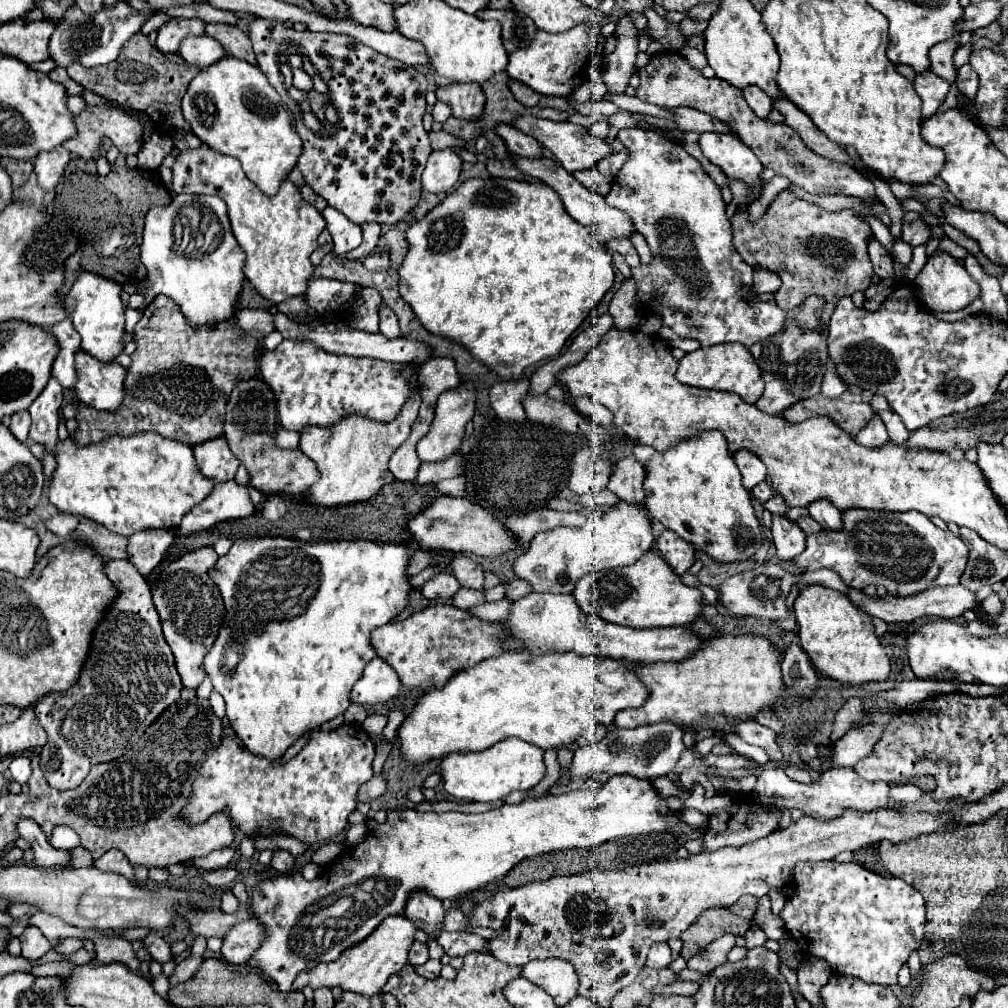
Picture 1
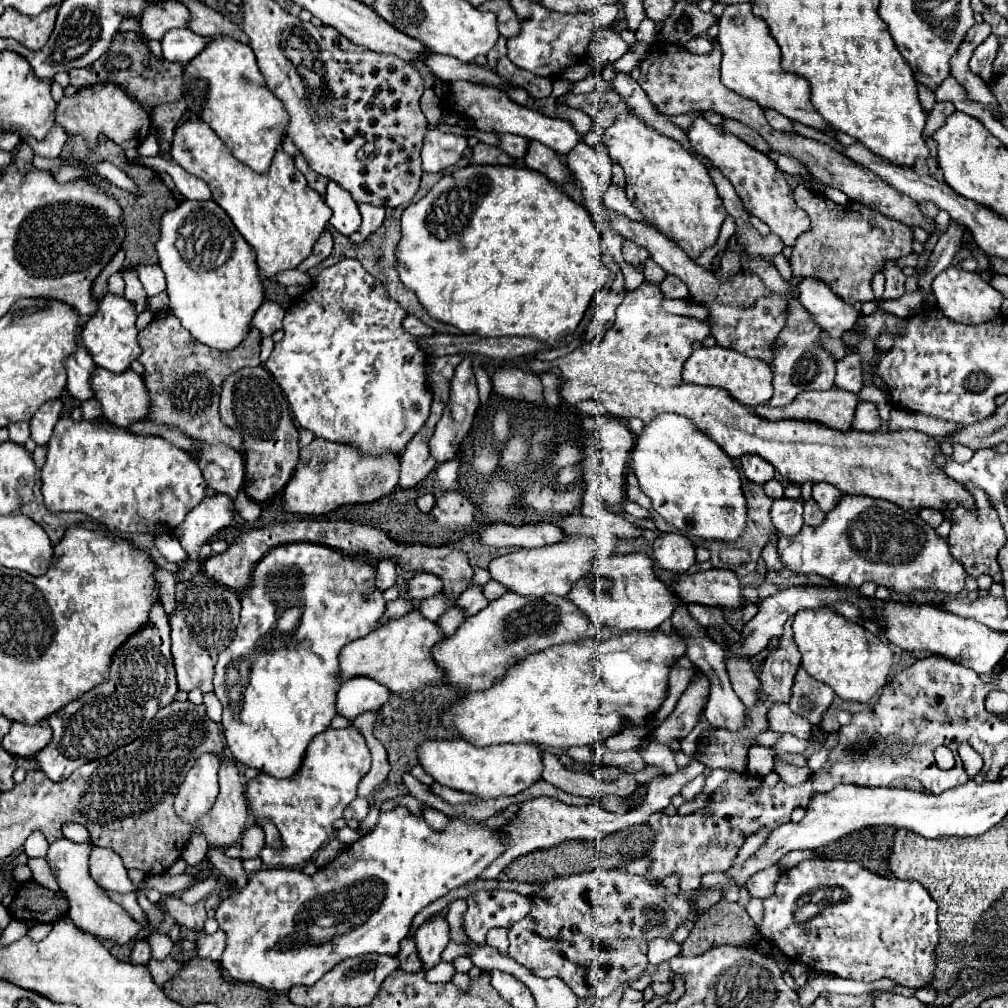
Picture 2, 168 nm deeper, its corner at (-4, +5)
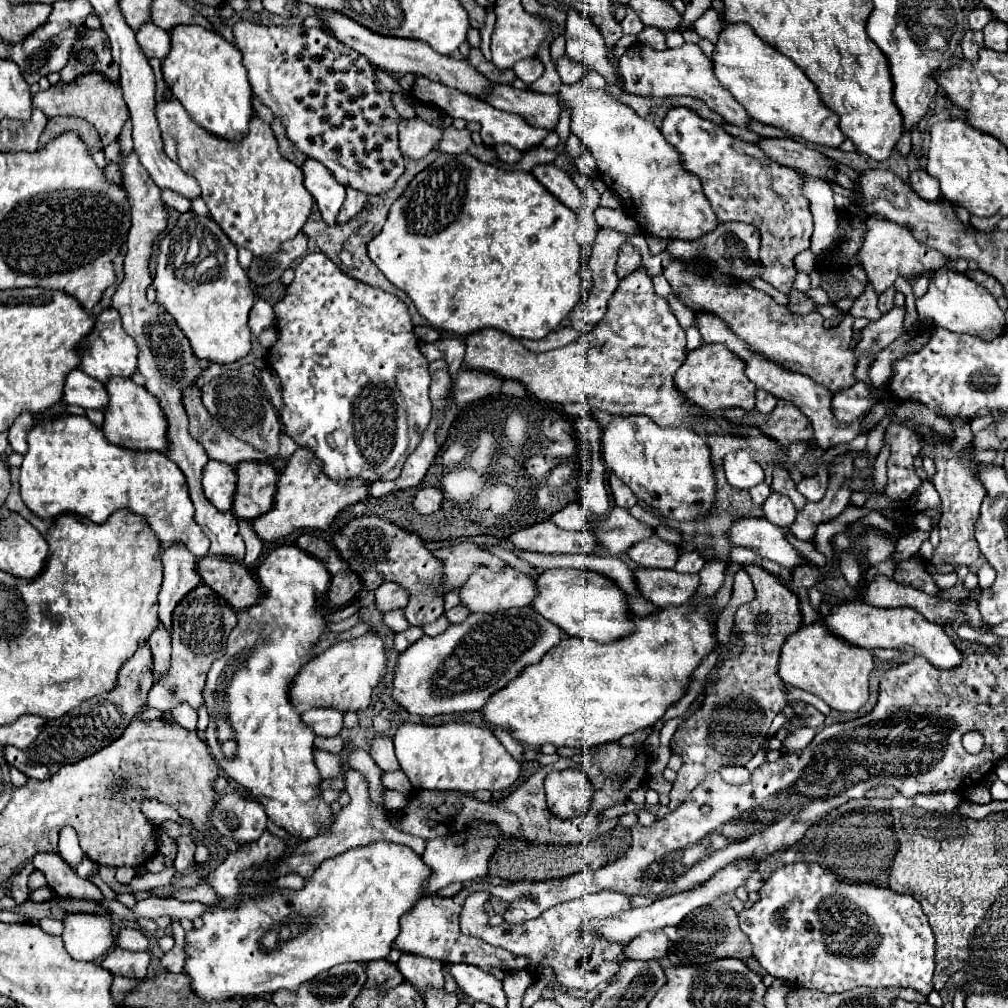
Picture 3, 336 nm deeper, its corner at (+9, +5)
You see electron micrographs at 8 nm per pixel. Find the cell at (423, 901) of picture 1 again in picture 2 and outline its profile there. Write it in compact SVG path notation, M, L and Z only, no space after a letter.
M428 919L424 925L418 927L414 935L414 943L418 949L418 957L424 965L424 971L442 963L442 951L450 941L450 929L446 919Z

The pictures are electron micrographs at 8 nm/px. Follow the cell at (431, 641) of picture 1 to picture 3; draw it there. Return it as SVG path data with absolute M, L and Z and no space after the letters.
M365 633L361 637L335 643L327 651L313 657L313 661L301 667L301 673L295 677L293 689L291 689L293 705L297 705L297 711L301 713L311 707L321 707L321 705L337 705L337 707L343 707L345 711L361 711L369 705L373 689L385 677L385 673L387 673L387 647L379 633Z

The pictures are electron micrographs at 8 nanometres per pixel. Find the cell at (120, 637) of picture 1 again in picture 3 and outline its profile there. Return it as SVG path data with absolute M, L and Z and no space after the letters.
M141 641L135 655L119 667L117 683L111 691L83 701L77 709L65 713L63 717L49 719L29 749L19 751L15 747L3 747L3 757L7 759L9 765L17 767L27 777L39 781L49 779L63 765L81 761L97 753L99 749L107 747L115 739L119 739L125 733L127 725L143 711L151 685L153 685L153 653L149 649L149 643Z

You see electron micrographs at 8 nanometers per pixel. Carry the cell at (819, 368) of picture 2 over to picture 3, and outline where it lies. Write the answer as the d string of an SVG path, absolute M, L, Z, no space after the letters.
M757 389L757 403L755 403L755 409L761 411L761 413L771 413L777 405L777 399L771 395L771 393L765 393L763 389Z

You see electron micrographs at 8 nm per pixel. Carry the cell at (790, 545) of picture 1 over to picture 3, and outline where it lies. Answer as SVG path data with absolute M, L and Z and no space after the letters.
M771 493L763 503L763 517L775 525L789 527L795 521L797 509L793 507L791 499L781 493Z

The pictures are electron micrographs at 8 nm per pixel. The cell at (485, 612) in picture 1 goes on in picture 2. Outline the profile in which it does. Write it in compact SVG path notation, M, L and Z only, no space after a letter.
M450 607L446 613L442 613L442 615L438 617L436 625L442 629L444 635L452 635L452 633L460 627L460 623L462 623L464 619L466 619L466 617L464 617L464 613L462 613L458 607Z

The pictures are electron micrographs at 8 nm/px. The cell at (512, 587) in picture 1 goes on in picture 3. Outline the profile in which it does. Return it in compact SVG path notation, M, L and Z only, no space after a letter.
M457 605L457 607L449 609L445 615L447 615L447 619L449 619L451 623L461 623L461 621L465 621L467 613L469 613L469 609L467 609L465 605Z

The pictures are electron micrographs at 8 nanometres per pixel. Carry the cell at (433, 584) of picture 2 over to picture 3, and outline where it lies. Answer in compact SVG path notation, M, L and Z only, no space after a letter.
M385 583L375 591L375 605L385 613L391 609L403 609L407 603L409 603L409 591L397 583Z

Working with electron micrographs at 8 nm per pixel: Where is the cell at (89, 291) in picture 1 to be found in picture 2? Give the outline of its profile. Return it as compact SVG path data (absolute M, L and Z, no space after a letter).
M112 293L104 295L104 299L98 303L100 309L92 315L92 319L82 327L80 339L82 345L90 351L94 363L106 371L122 373L130 369L130 363L140 357L140 345L138 345L138 329L136 329L136 309L130 301L124 297L116 297Z

